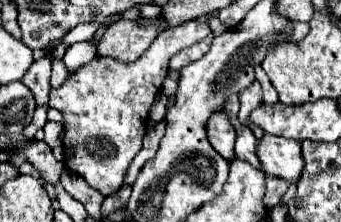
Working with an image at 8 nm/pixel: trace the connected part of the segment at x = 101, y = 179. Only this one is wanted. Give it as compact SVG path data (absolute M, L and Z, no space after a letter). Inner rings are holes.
M189 20L163 30L137 62L121 64L113 58L93 58L59 88L51 88L49 106L63 114L63 156L67 168L103 196L115 194L123 184L131 160L141 150L141 140L147 132L147 114L169 72L171 56L201 42L209 32L207 22Z

